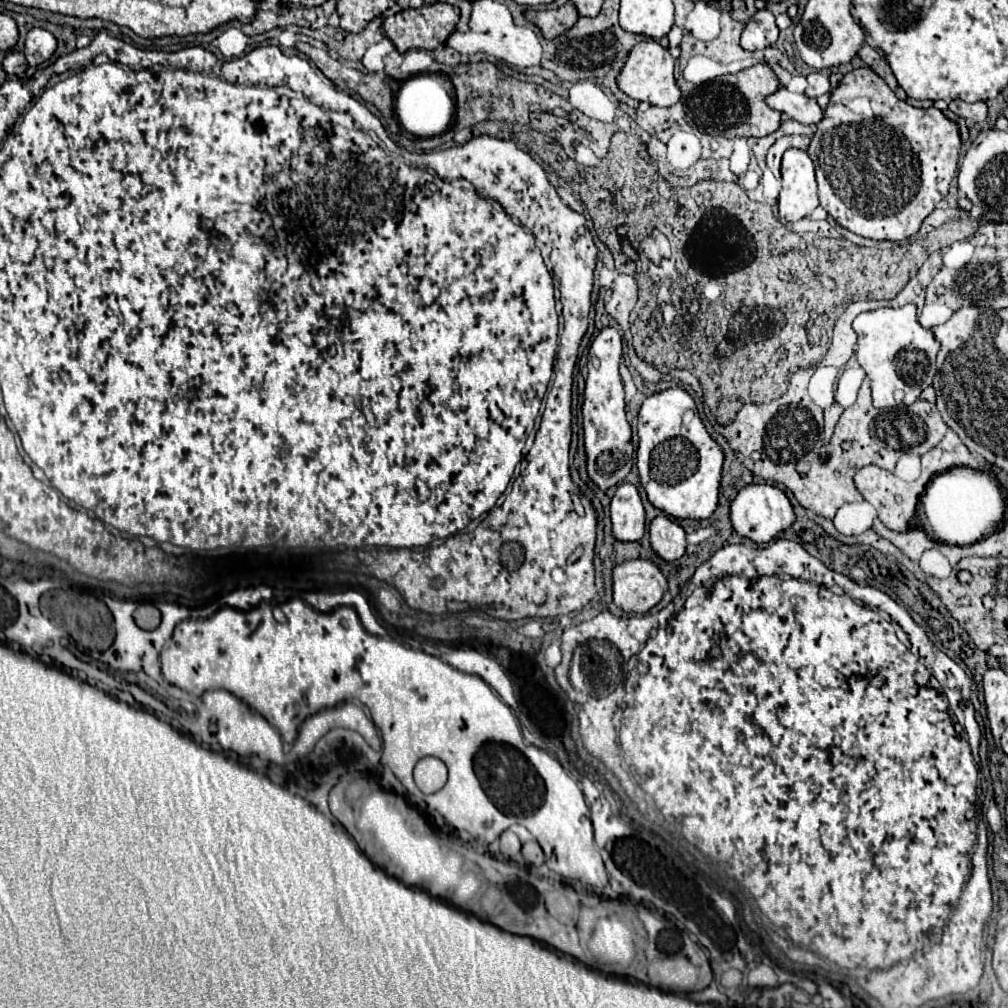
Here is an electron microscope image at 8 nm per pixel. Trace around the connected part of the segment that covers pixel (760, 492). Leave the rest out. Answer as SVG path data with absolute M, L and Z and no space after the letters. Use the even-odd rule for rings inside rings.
M749 484L749 486L741 488L739 494L735 496L735 500L731 502L731 522L733 522L733 528L741 536L745 536L757 544L767 544L779 532L793 526L795 512L783 490L769 486L769 484Z

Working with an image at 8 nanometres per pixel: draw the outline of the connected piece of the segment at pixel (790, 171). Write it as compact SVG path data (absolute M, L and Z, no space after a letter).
M791 148L781 162L783 188L779 194L779 218L787 222L811 216L819 206L815 166L805 150Z

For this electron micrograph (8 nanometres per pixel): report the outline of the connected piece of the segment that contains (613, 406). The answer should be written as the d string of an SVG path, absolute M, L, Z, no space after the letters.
M603 328L593 340L587 362L587 380L583 394L583 432L585 432L585 452L587 452L587 472L591 480L601 488L617 486L625 480L633 466L633 430L625 418L625 392L619 374L623 346L621 334L615 328Z

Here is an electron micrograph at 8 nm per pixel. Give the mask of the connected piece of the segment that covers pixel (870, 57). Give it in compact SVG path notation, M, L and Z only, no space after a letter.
M863 44L861 50L859 50L859 58L861 58L873 72L877 72L877 74L891 86L891 90L897 94L899 100L907 100L907 94L905 94L903 88L897 84L891 66L887 64L887 60L885 60L877 50L873 50L869 44Z

